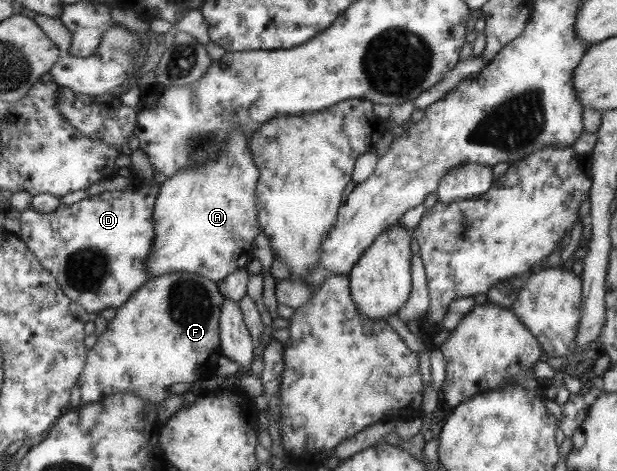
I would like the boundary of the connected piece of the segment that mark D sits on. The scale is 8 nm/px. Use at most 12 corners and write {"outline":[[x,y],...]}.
{"outline":[[161,184],[20,215],[67,297],[119,309],[147,282]]}

